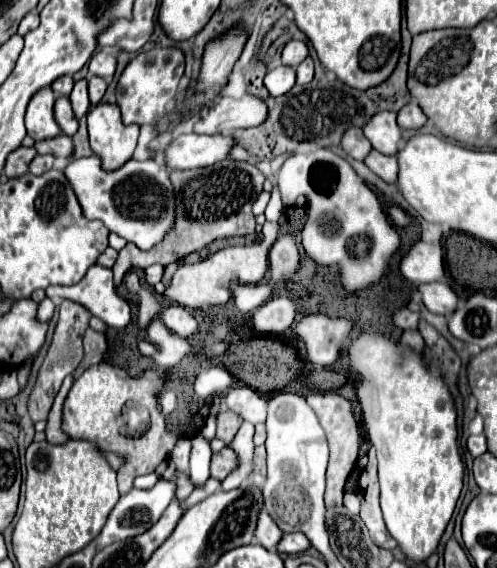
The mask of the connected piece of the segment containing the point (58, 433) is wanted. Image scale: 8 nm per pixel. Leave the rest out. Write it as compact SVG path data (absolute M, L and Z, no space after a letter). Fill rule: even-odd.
M59 395L57 397L57 403L55 403L55 407L51 409L51 413L49 413L49 419L47 419L47 429L45 429L45 435L47 435L47 441L49 443L53 443L53 445L61 445L61 443L65 443L67 441L67 435L61 431L61 427L59 427L59 407L57 405L61 405L63 403L63 395Z

